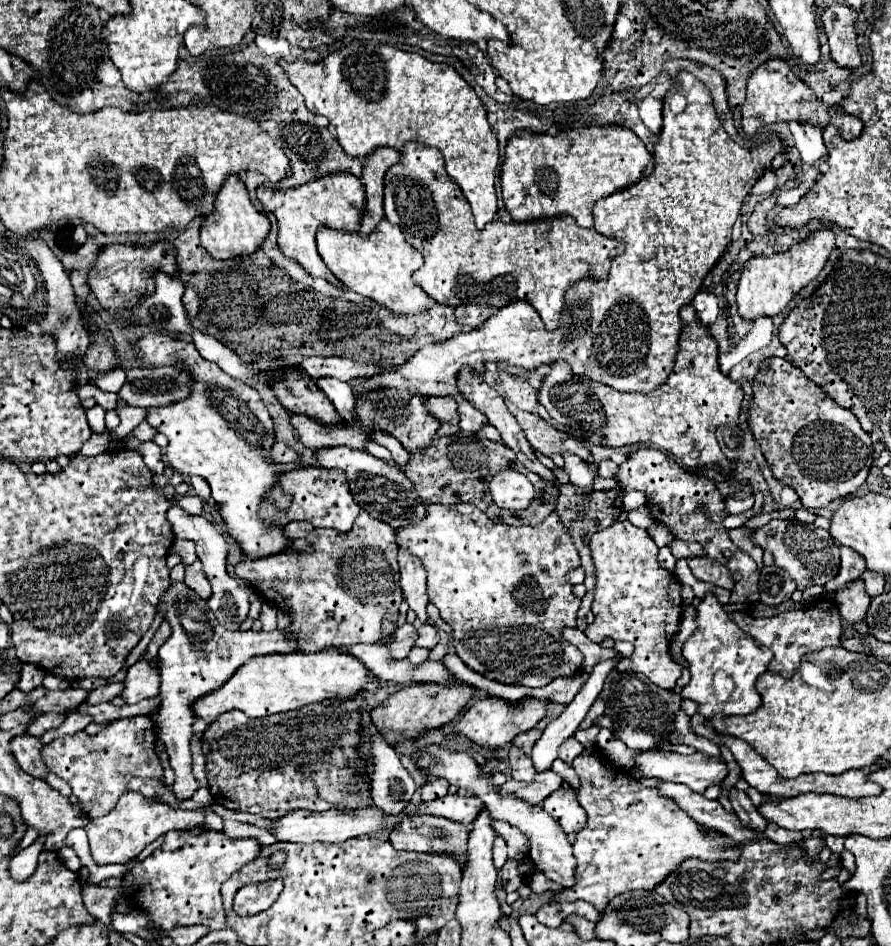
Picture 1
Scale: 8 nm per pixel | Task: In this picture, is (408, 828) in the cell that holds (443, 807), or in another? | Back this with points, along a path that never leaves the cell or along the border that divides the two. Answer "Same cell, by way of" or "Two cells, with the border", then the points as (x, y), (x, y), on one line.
Two cells, with the border (391, 829), (396, 827), (396, 824), (399, 824), (405, 815), (416, 814), (449, 818), (454, 822), (470, 826)

